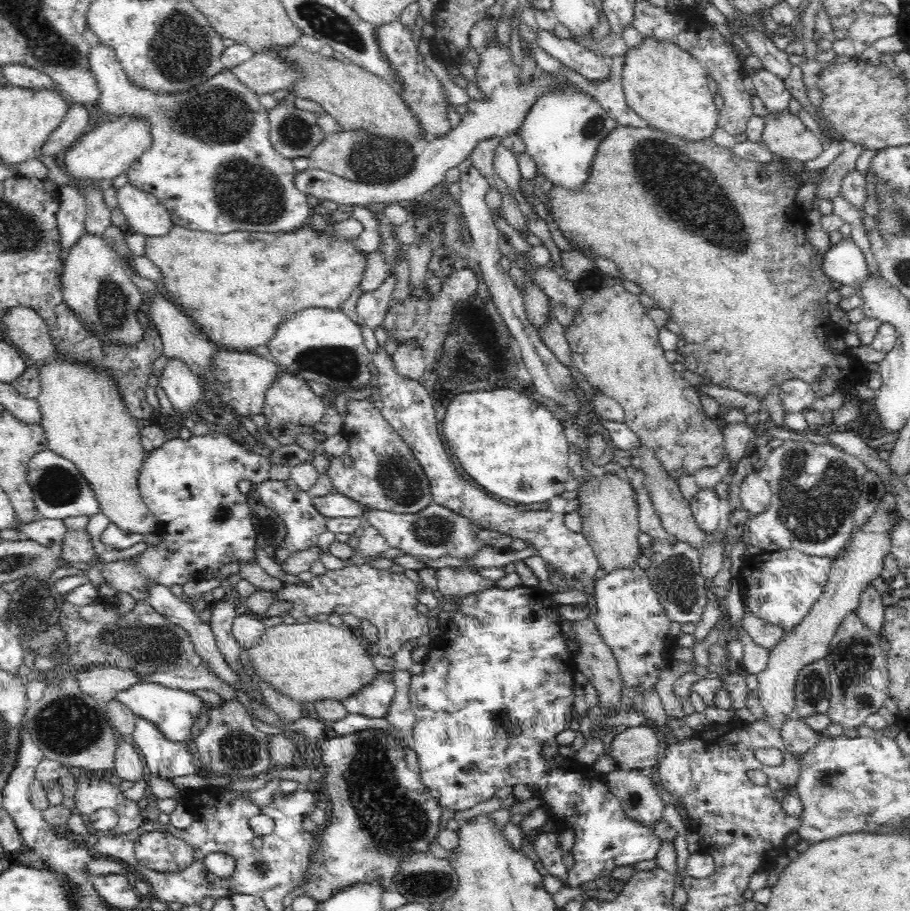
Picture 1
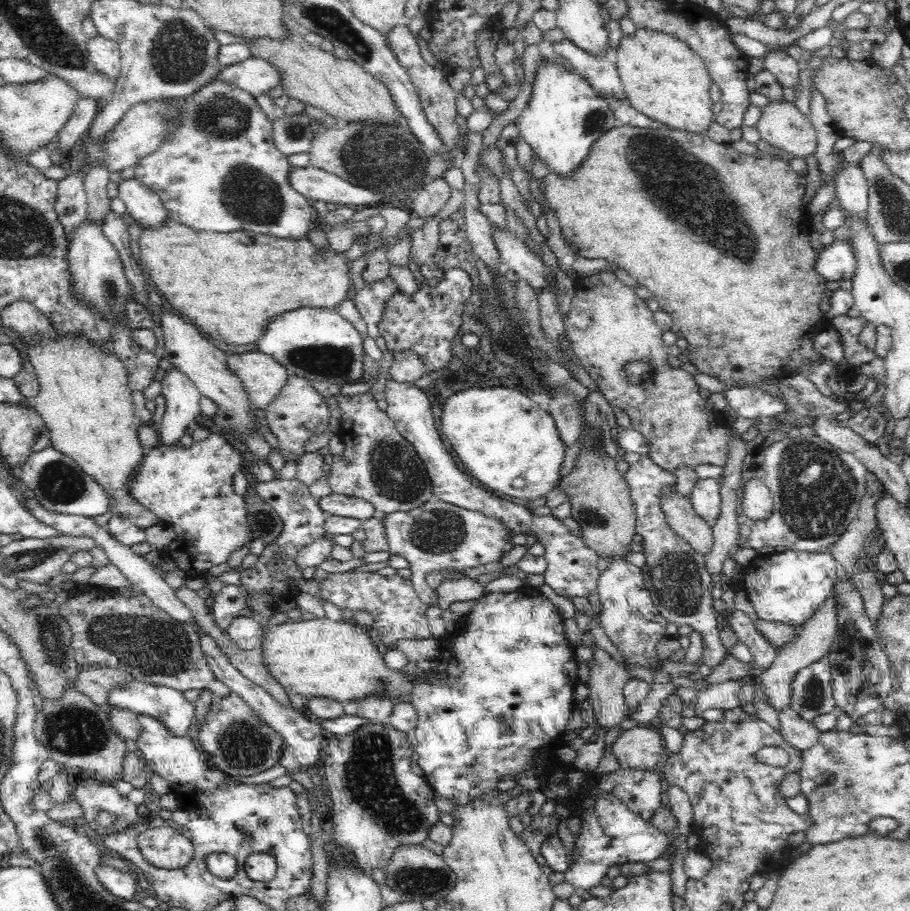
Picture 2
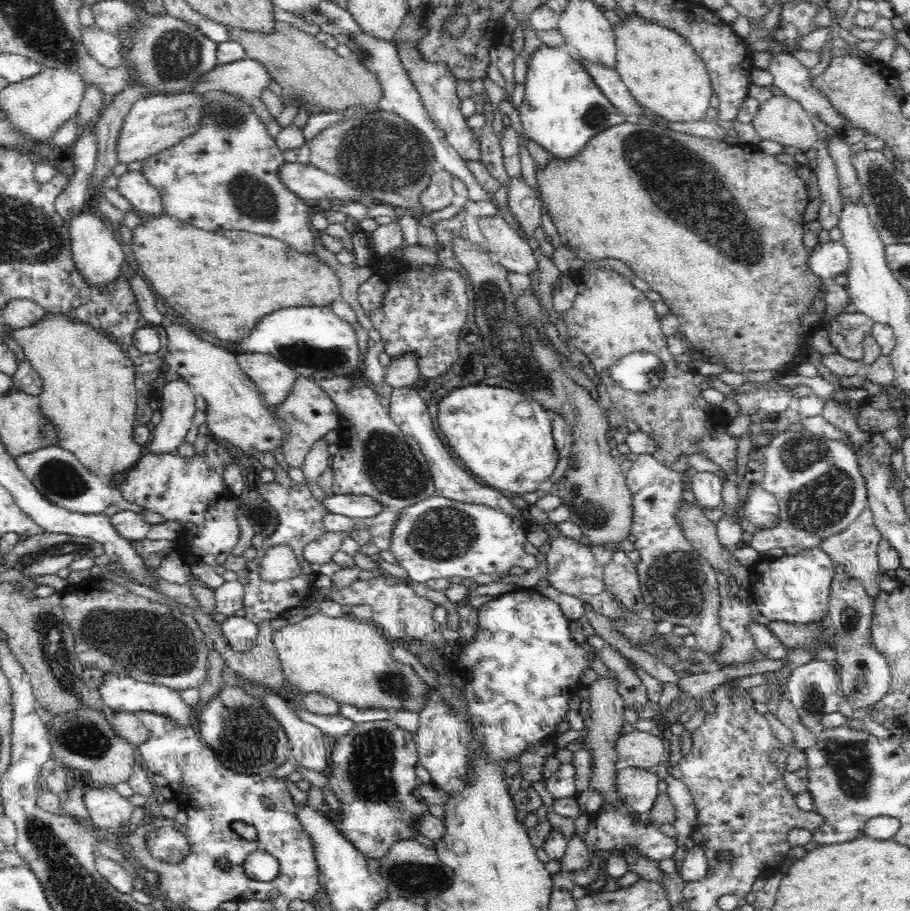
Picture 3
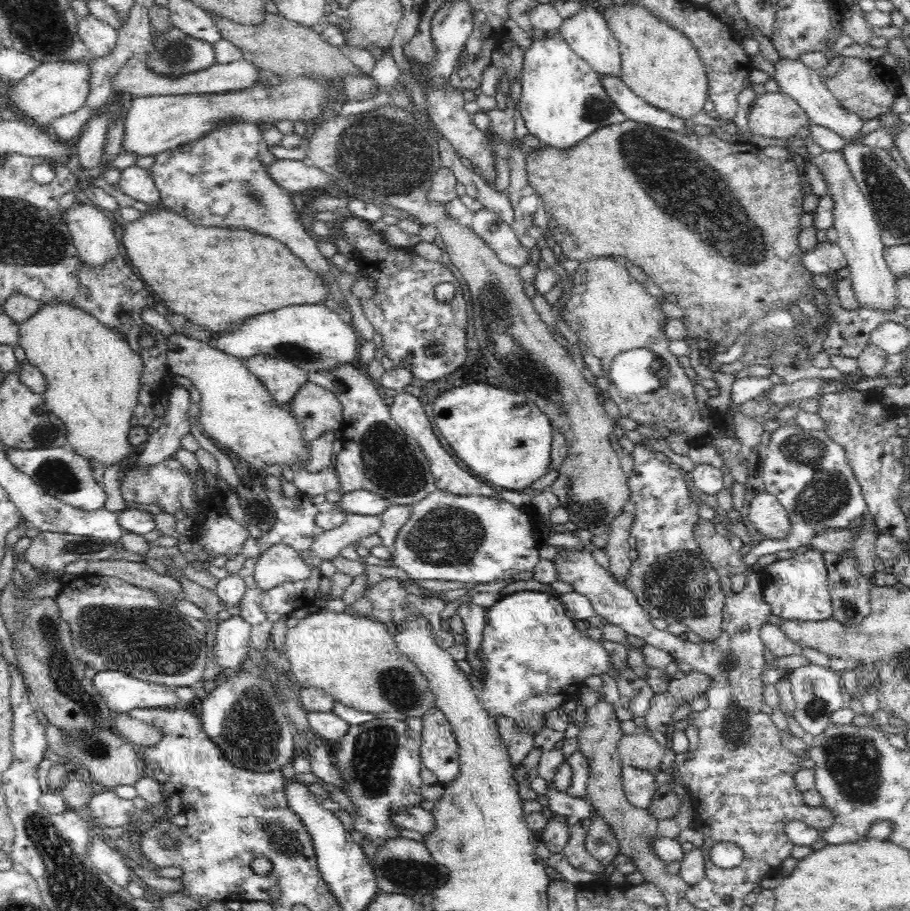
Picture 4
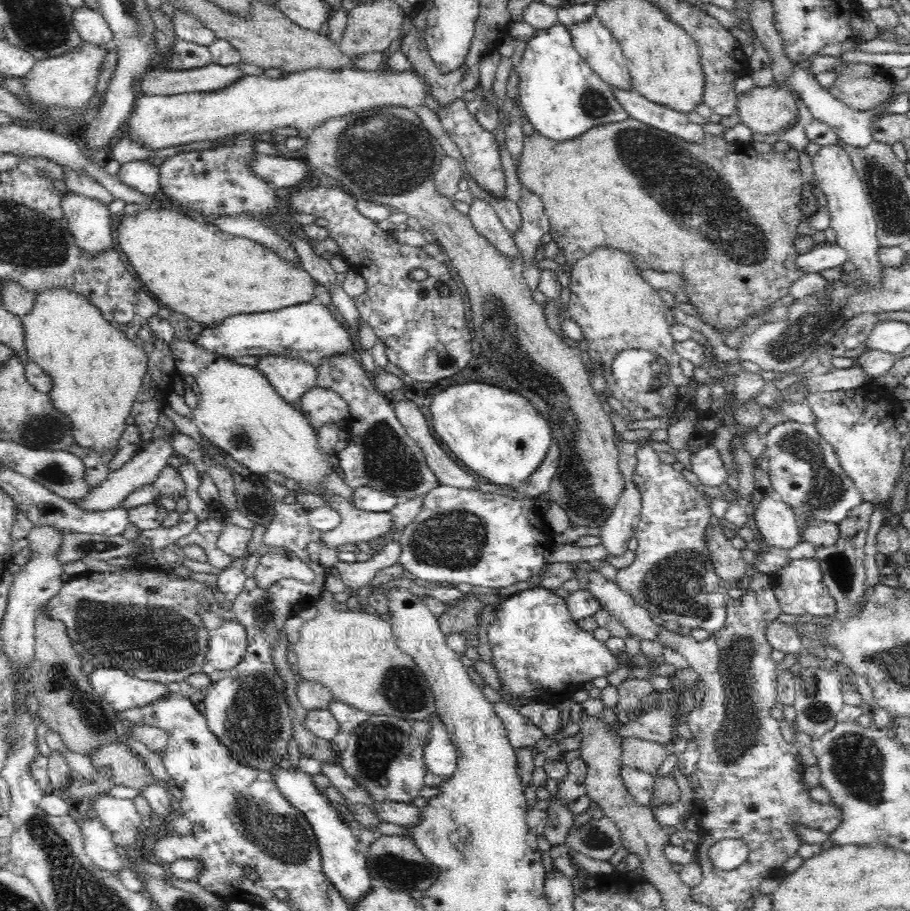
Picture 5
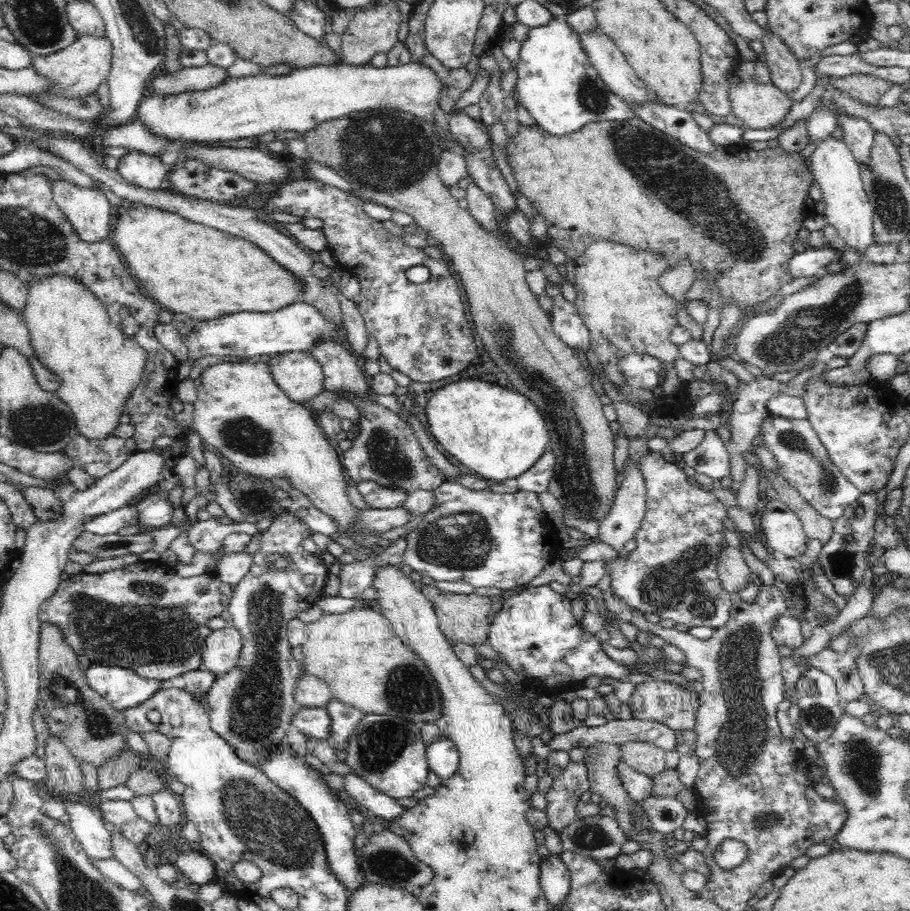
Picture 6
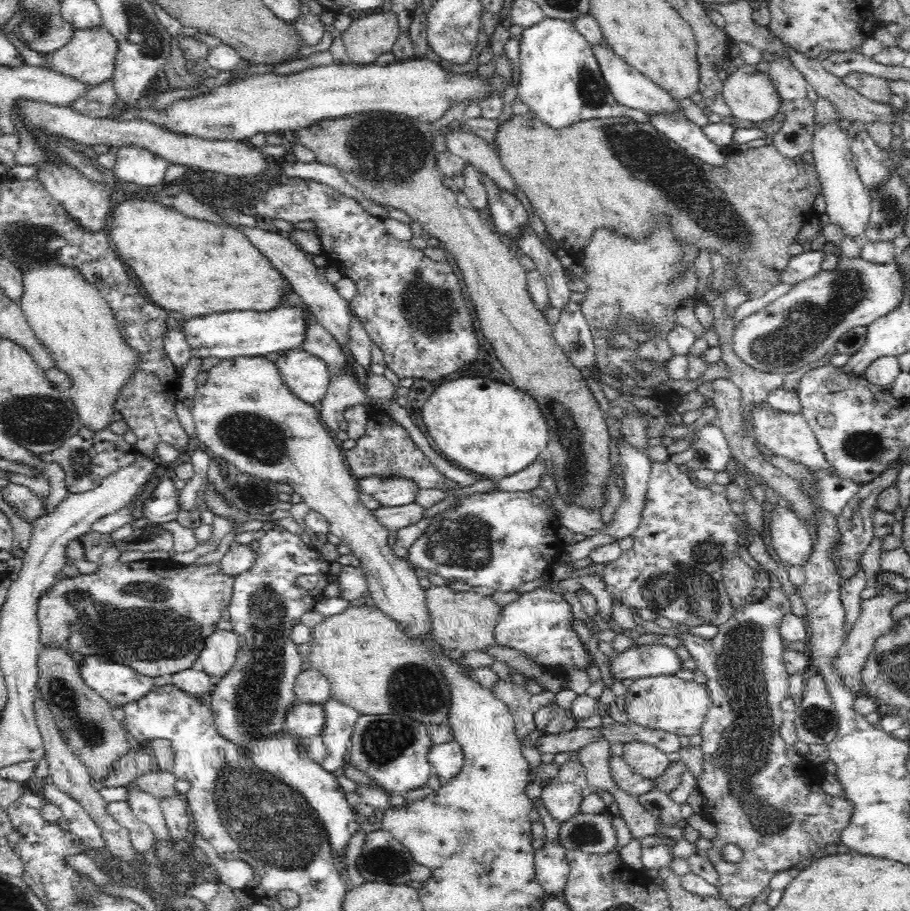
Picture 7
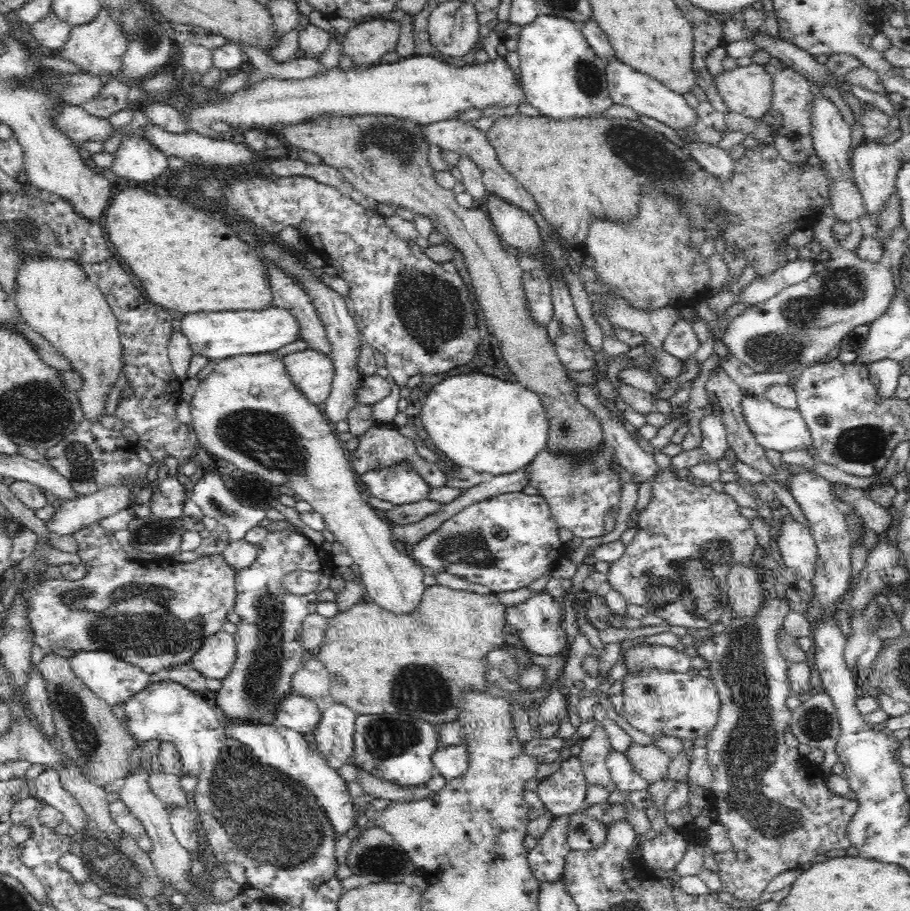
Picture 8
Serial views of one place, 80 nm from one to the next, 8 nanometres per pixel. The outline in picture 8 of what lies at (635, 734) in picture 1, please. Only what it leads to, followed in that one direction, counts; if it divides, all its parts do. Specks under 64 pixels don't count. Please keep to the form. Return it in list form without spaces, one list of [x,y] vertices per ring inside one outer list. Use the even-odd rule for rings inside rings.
[[[632,743],[625,755],[630,759],[634,770],[646,782],[656,782],[664,779],[670,766],[670,755],[654,745],[639,745]]]

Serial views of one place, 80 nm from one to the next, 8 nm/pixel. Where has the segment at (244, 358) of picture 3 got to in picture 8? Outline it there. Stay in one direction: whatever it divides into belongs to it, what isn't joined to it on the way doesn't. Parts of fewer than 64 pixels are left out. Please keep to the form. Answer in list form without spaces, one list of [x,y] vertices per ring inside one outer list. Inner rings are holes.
[[[306,349],[284,356],[283,362],[294,385],[310,402],[322,406],[332,391],[333,359],[322,351]]]

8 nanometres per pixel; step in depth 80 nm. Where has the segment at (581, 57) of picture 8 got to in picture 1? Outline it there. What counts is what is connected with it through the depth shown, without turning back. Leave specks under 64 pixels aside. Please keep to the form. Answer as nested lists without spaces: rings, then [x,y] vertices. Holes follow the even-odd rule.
[[[554,77],[553,86],[540,95],[524,117],[517,130],[526,146],[526,152],[539,172],[548,180],[548,186],[560,185],[568,190],[581,187],[589,175],[589,166],[594,162],[596,150],[618,123],[594,97],[576,87],[564,77]]]

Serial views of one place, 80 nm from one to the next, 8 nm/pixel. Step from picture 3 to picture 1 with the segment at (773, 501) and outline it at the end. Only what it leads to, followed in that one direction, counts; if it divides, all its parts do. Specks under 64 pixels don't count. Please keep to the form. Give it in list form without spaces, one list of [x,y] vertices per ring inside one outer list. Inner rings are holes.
[[[760,471],[747,475],[739,488],[742,507],[749,517],[766,511],[771,504],[772,492],[769,482],[760,474]]]

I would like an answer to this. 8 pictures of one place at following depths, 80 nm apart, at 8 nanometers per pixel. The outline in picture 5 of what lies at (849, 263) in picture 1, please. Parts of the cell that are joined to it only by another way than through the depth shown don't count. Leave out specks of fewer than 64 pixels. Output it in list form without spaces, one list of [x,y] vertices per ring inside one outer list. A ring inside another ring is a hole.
[[[822,243],[814,245],[814,248],[804,254],[799,254],[795,265],[805,274],[812,274],[812,272],[819,273],[821,270],[842,266],[846,260],[849,260],[846,249],[837,244]]]

